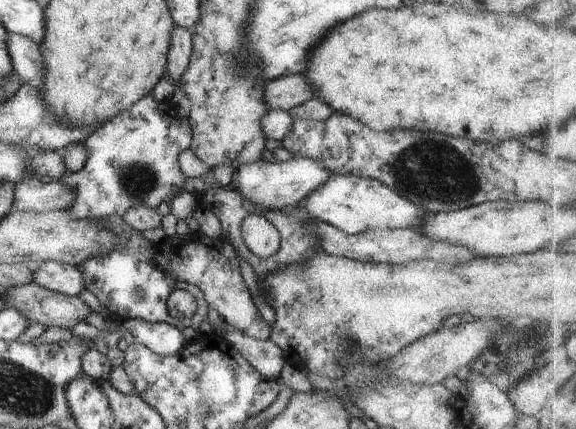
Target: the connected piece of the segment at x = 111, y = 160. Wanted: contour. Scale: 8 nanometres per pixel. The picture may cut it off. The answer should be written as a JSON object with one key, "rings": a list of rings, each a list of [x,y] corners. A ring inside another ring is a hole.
{"rings":[[[151,94],[144,96],[130,108],[116,114],[112,120],[97,128],[83,141],[87,148],[88,159],[79,172],[64,174],[59,182],[70,186],[76,194],[70,208],[66,208],[74,218],[102,219],[117,215],[122,217],[126,210],[138,204],[146,204],[157,208],[161,202],[171,204],[172,200],[184,191],[185,175],[180,169],[179,154],[191,148],[194,132],[189,124],[189,118],[180,116],[175,105],[169,100],[157,102]]]}

